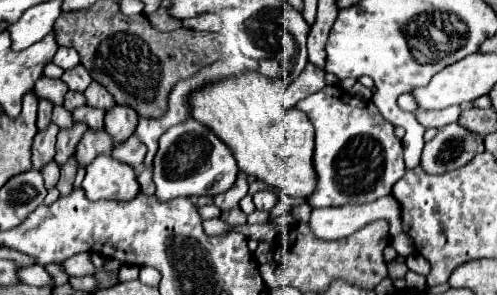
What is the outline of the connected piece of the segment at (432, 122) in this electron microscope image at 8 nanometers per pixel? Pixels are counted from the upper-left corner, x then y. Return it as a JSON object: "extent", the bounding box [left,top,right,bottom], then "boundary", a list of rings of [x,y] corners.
{"extent":[414,106,462,128],"boundary":[[[450,106],[446,110],[422,110],[418,108],[414,112],[416,120],[424,126],[424,128],[444,128],[446,124],[452,124],[458,120],[462,108],[460,106]]]}

